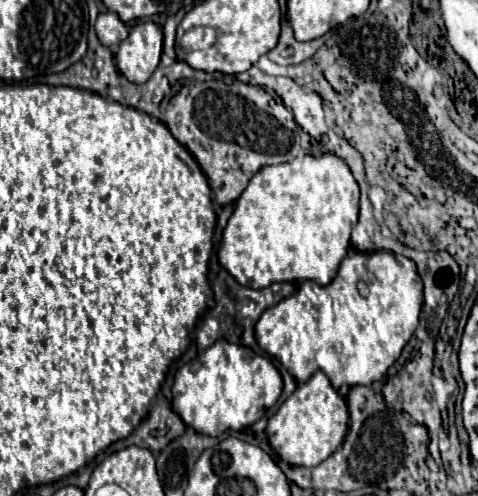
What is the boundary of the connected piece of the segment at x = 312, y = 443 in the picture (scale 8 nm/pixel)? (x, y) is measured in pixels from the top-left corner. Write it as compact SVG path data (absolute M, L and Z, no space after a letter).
M318 370L308 382L300 384L268 420L266 436L270 440L270 446L284 462L294 466L316 466L344 442L344 436L348 432L348 418L346 400L332 388L328 376Z

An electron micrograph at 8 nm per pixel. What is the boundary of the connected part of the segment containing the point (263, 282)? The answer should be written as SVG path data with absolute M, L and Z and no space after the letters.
M332 152L322 156L302 154L292 162L264 166L250 180L242 196L236 200L234 212L224 228L217 251L220 264L236 278L238 284L250 288L268 288L274 282L314 280L326 286L338 272L342 258L350 246L350 232L358 222L360 188L348 164Z

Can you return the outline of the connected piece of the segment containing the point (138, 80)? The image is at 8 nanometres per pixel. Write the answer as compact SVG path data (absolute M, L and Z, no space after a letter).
M138 22L116 52L118 70L134 84L144 84L156 70L162 55L162 28L148 22Z

